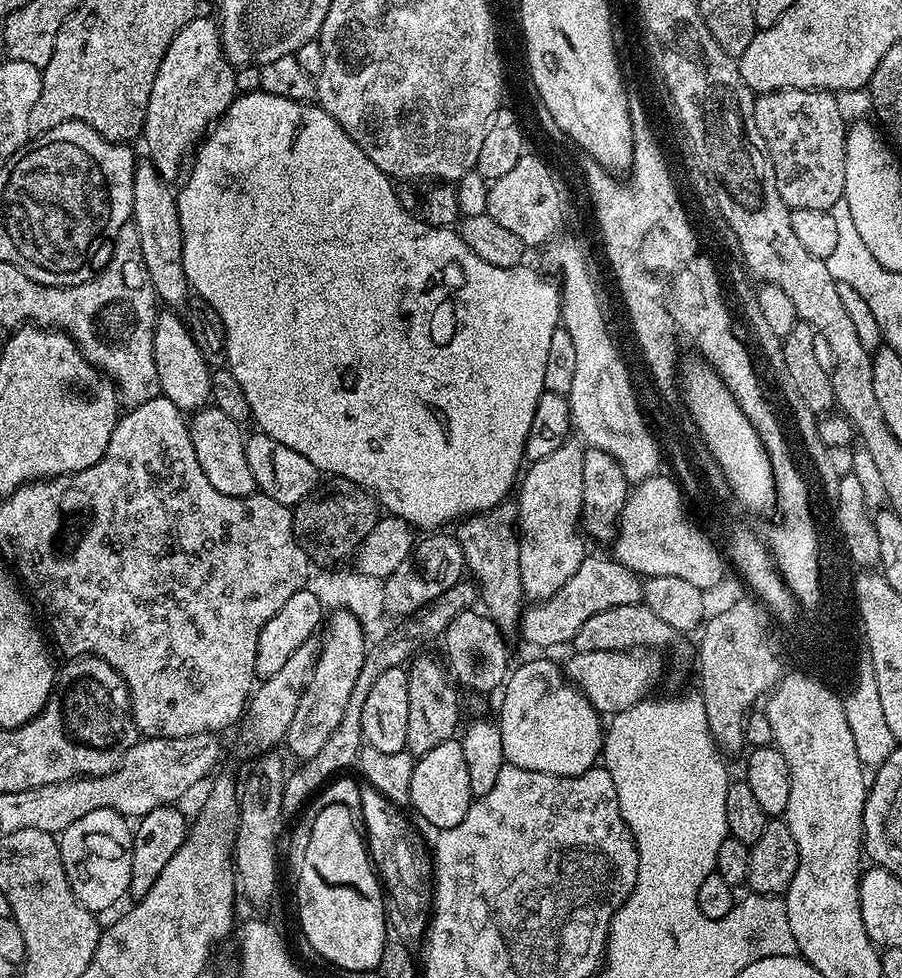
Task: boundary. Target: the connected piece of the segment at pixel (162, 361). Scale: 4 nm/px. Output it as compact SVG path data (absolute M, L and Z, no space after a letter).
M164 310L157 315L154 326L154 362L158 366L158 382L162 395L170 398L185 414L195 414L211 401L211 376L209 361L203 349L196 344L189 325L179 320L177 313Z

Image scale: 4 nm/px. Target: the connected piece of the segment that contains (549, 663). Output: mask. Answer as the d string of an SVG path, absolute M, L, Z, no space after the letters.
M528 660L525 664L520 664L511 669L510 675L503 685L502 693L504 692L504 701L500 704L500 716L498 715L498 723L500 733L502 734L502 750L504 751L505 761L514 766L518 766L522 770L534 770L542 774L554 774L555 776L581 776L586 770L597 767L598 761L601 759L604 751L604 734L606 731L605 725L602 723L601 713L596 711L594 705L583 696L566 679L565 673L552 660Z

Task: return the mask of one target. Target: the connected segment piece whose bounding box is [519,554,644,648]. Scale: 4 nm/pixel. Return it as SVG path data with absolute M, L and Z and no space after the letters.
M585 555L582 566L578 566L574 578L558 590L550 598L525 607L519 631L532 644L540 648L556 648L559 644L575 641L578 630L582 630L582 622L594 618L594 614L602 614L602 610L610 610L614 606L630 606L641 603L644 586L641 577L620 564L614 558L608 560L604 556Z

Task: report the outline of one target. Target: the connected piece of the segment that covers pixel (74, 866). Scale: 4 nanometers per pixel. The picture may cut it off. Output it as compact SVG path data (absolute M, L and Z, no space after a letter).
M94 810L59 833L60 857L66 878L83 908L101 914L128 896L133 825L114 810Z

